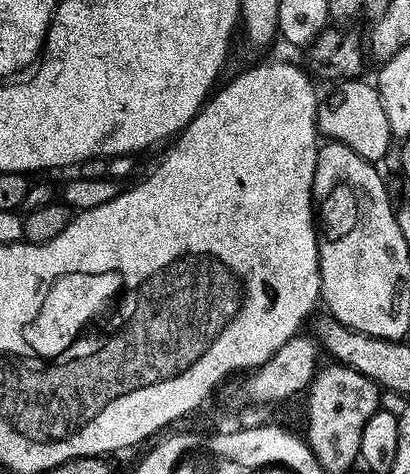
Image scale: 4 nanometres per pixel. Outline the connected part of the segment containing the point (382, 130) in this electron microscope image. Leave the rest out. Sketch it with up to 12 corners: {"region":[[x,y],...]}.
{"region":[[344,79],[319,102],[321,138],[373,163],[394,144],[375,84]]}

